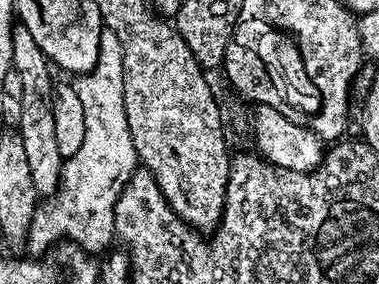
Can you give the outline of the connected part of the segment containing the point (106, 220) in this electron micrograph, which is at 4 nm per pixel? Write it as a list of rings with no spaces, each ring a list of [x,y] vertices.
[[[104,29],[101,32],[98,63],[74,86],[85,111],[85,139],[77,153],[64,162],[58,190],[60,201],[52,199],[41,204],[33,215],[31,244],[37,247],[41,241],[48,241],[48,237],[55,237],[59,242],[56,233],[61,233],[64,239],[72,233],[67,239],[69,242],[80,237],[76,245],[87,254],[97,255],[111,248],[109,245],[116,237],[114,211],[121,185],[138,169],[136,148],[130,139],[124,106],[122,43],[118,43],[118,35],[114,35],[114,31]]]

